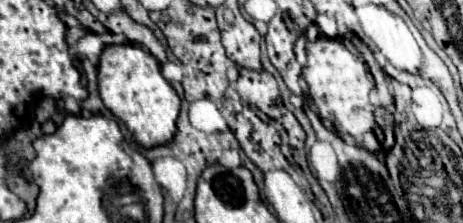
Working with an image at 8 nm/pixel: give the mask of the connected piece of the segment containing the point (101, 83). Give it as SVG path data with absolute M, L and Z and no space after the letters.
M106 45L98 65L98 89L104 105L126 123L134 139L144 147L166 143L176 133L180 99L162 77L160 63L138 45Z

